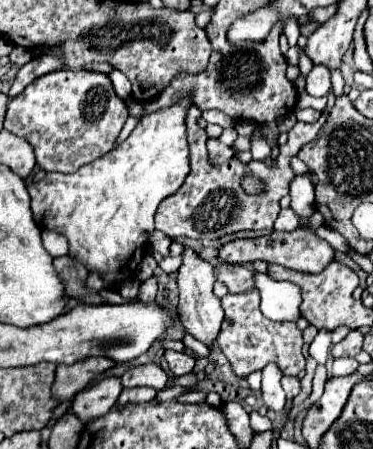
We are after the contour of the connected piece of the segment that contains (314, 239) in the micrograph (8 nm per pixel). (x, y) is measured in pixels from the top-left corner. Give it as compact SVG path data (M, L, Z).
M315 211L309 220L309 227L297 227L297 231L273 231L271 235L263 235L257 239L237 239L221 247L219 255L225 263L251 263L255 259L263 259L267 263L279 263L287 269L303 271L303 273L321 273L331 261L335 261L335 249L321 239L315 229L323 224L323 216Z

